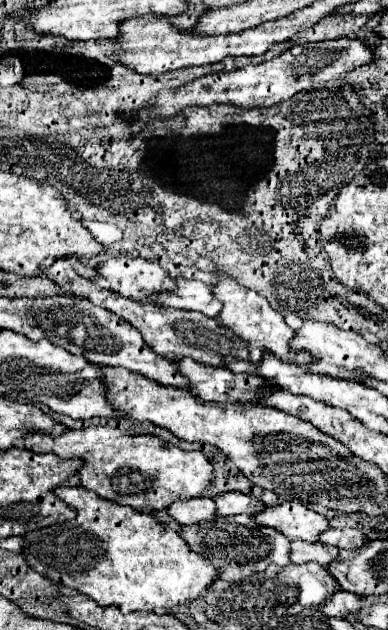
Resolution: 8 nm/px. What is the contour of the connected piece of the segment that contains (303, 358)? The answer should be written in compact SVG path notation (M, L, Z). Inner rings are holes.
M220 278L220 282L214 286L214 296L224 304L218 322L228 326L230 330L234 330L242 340L248 340L248 344L252 344L252 354L250 354L250 362L258 362L262 360L264 352L270 352L282 360L294 362L294 364L310 364L312 356L304 350L292 350L290 348L290 340L294 338L294 330L284 322L282 314L276 314L268 300L264 296L260 296L254 290L246 290L244 286L240 286L236 280L232 278Z

